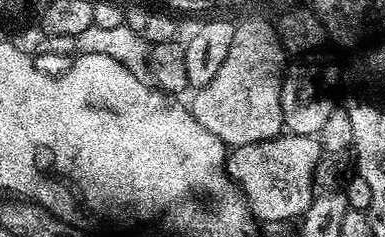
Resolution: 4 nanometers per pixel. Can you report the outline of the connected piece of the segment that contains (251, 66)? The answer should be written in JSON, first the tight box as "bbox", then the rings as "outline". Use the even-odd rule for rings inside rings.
{"bbox":[191,20,283,145],"outline":[[[245,20],[237,24],[235,39],[231,41],[231,50],[223,66],[219,66],[219,74],[211,78],[202,88],[196,89],[192,94],[193,104],[191,111],[207,130],[211,130],[216,136],[221,137],[226,145],[250,144],[251,142],[263,142],[283,132],[283,114],[281,113],[281,82],[283,79],[283,64],[281,68],[281,56],[283,49],[279,39],[279,32],[265,20]]]}

